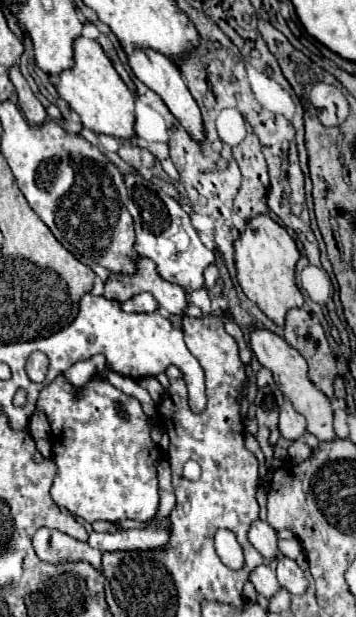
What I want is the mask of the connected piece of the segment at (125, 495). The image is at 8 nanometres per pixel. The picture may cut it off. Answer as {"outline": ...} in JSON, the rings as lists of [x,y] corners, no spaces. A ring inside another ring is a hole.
{"outline":[[[61,373],[41,391],[37,413],[45,413],[51,425],[51,457],[57,465],[51,497],[59,507],[67,507],[69,513],[83,517],[89,523],[97,519],[153,519],[159,503],[155,463],[161,457],[161,451],[149,437],[147,415],[135,397],[125,395],[109,381],[95,377],[75,389],[65,379],[65,373]],[[117,403],[129,413],[127,419],[117,415]]]}

